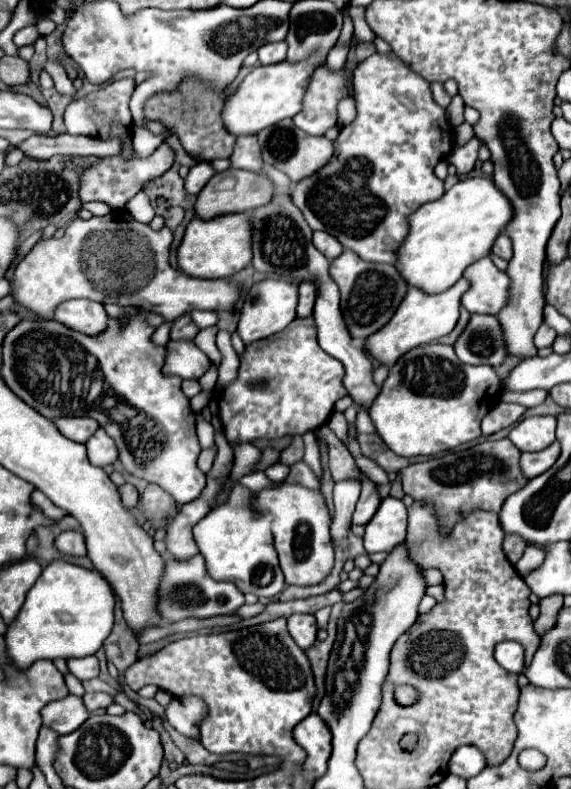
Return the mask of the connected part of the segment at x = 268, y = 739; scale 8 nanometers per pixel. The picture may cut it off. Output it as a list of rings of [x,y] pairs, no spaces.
[[[285,618],[263,622],[259,626],[175,640],[157,654],[141,658],[133,666],[129,666],[125,672],[125,680],[127,686],[131,686],[133,690],[153,684],[157,688],[169,690],[175,698],[189,694],[203,698],[209,706],[209,716],[201,722],[201,744],[213,754],[275,754],[281,756],[285,762],[305,762],[305,750],[297,746],[291,732],[295,724],[299,724],[303,718],[311,714],[315,682],[305,652],[295,644],[291,634],[287,632]]]

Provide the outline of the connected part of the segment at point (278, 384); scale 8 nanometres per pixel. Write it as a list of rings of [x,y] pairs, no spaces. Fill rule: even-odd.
[[[313,316],[295,318],[285,330],[245,346],[245,352],[241,354],[239,360],[241,366],[237,378],[225,386],[219,398],[221,422],[229,442],[251,442],[257,438],[271,440],[271,438],[281,438],[285,434],[293,436],[293,434],[305,434],[307,430],[315,430],[327,422],[327,418],[333,412],[333,404],[347,394],[343,386],[343,376],[345,376],[343,364],[333,356],[329,356],[319,346]]]

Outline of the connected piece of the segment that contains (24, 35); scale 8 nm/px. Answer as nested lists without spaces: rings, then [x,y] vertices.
[[[31,25],[18,31],[13,37],[13,42],[18,48],[20,48],[34,44],[39,37],[40,33],[36,25]]]

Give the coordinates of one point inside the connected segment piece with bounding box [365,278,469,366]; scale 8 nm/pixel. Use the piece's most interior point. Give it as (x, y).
(422, 318)

